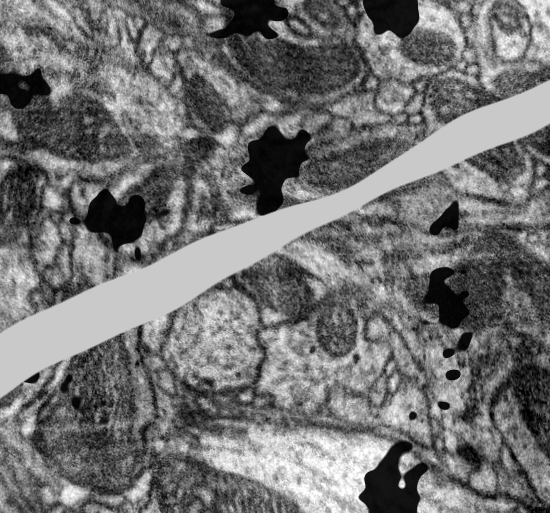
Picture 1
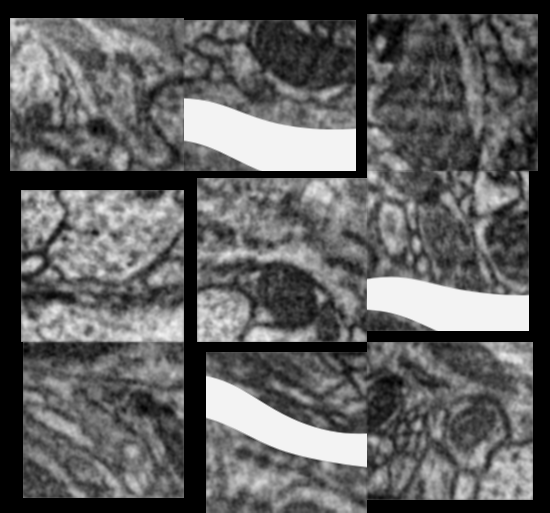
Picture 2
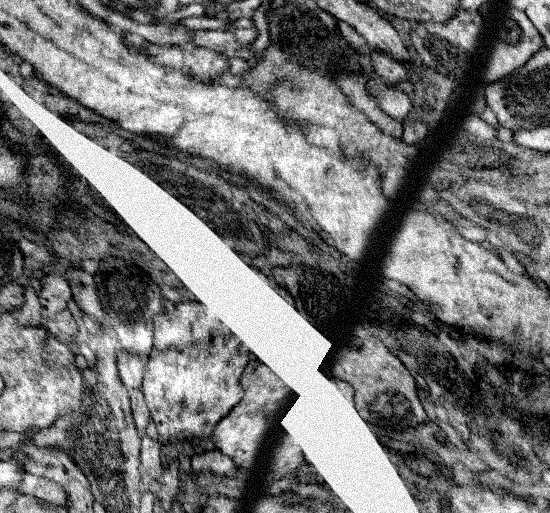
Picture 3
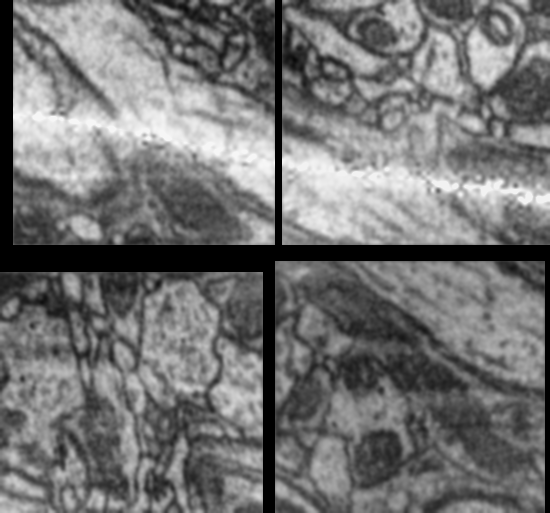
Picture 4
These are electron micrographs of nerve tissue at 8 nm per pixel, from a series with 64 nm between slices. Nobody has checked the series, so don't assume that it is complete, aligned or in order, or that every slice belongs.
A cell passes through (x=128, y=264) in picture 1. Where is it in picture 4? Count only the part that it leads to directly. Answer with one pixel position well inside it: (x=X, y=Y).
(x=124, y=356)

